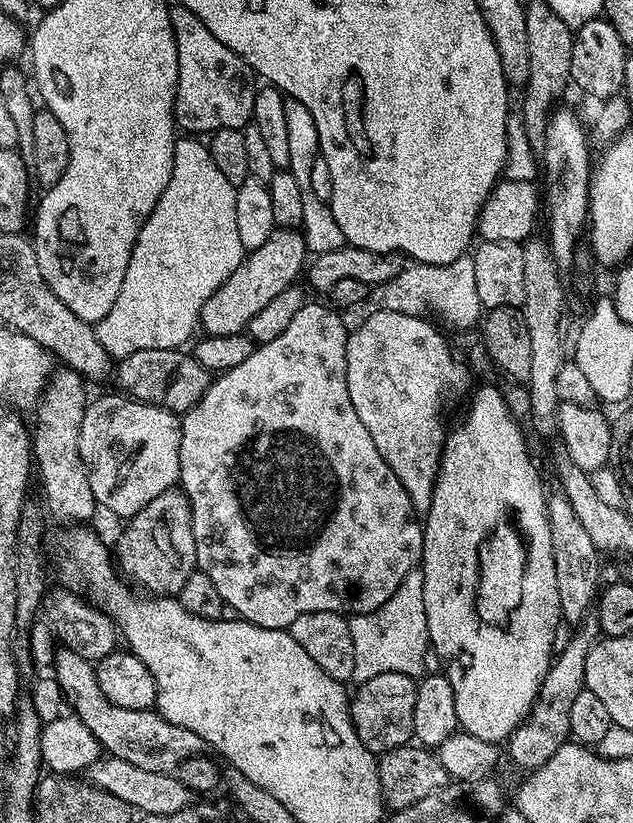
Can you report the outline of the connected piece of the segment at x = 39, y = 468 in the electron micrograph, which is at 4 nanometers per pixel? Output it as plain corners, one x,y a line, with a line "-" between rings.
60,366
53,371
44,388
44,394
34,409
36,428
31,429
32,454
34,472
40,476
40,484
44,487
43,503
48,503
47,511
60,520
68,522
88,522
98,505
94,498
94,490
90,490
90,478
86,474
86,466
82,462
82,454
78,450
78,434
82,434
82,418
90,403
90,395
86,389
86,381
76,371
67,366

